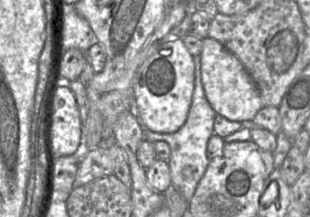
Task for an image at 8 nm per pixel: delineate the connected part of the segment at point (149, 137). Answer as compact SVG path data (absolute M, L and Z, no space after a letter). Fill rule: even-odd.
M194 56L195 63L195 84L191 107L185 124L176 132L170 134L156 133L142 125L143 137L149 142L164 141L170 147L170 157L168 164L170 167L171 187L178 190L187 201L193 197L197 185L203 177L208 165L207 144L214 134L214 121L217 113L209 104L201 82L201 63L200 56ZM190 166L193 169L192 176L184 177L183 168Z

